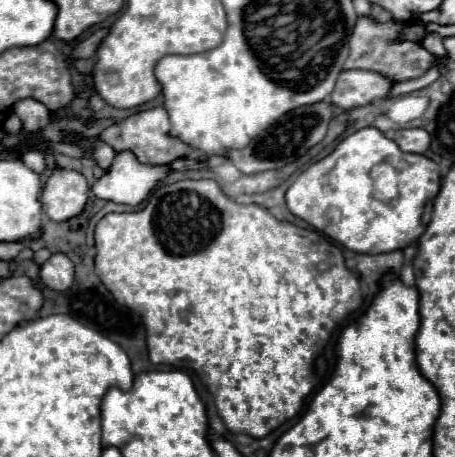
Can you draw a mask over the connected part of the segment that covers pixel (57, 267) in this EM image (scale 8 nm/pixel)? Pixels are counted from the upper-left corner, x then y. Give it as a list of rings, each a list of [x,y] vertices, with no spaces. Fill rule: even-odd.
[[[53,254],[39,270],[39,280],[51,290],[67,290],[73,282],[75,268],[65,254]]]

